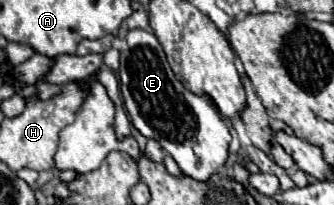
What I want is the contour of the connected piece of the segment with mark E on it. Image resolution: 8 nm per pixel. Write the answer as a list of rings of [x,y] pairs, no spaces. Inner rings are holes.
[[[133,29],[127,33],[127,45],[129,45],[127,51],[121,53],[119,87],[121,87],[121,95],[123,95],[125,109],[127,109],[131,123],[147,139],[159,141],[163,145],[163,149],[177,161],[179,169],[187,177],[193,177],[197,181],[209,181],[213,175],[217,175],[221,171],[221,167],[225,167],[227,157],[229,157],[231,133],[229,133],[225,117],[219,113],[219,109],[215,109],[215,103],[211,101],[211,97],[199,97],[199,95],[191,93],[189,89],[185,89],[185,85],[171,71],[171,67],[165,59],[163,47],[153,33],[147,33],[143,29]]]

